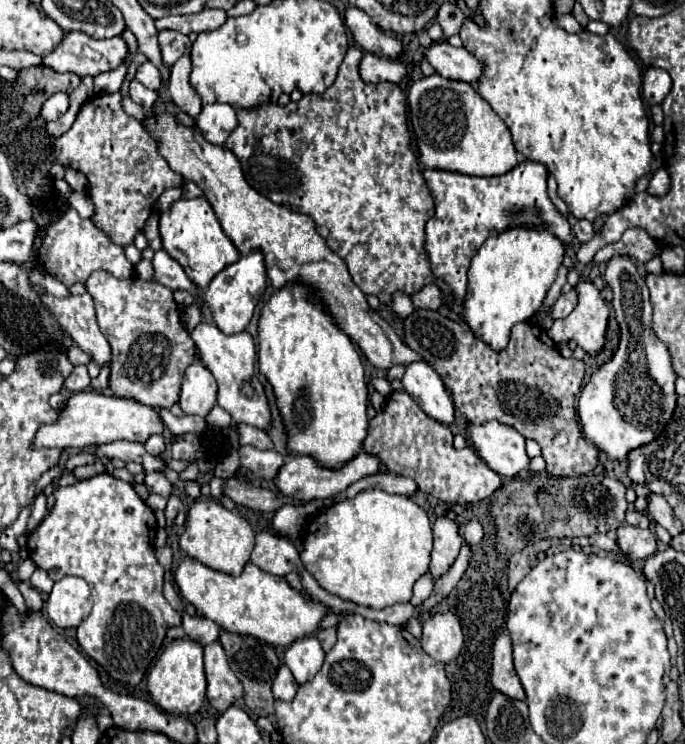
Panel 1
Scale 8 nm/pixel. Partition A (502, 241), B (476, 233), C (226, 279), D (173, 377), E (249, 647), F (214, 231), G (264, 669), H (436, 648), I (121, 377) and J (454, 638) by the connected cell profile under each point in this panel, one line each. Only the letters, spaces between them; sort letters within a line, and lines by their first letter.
A
B
C
D I
E G
F
H J

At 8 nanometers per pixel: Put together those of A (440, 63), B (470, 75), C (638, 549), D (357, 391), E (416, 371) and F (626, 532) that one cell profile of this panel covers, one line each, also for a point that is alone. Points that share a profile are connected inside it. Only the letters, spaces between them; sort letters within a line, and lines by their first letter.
A B
C F
D
E

